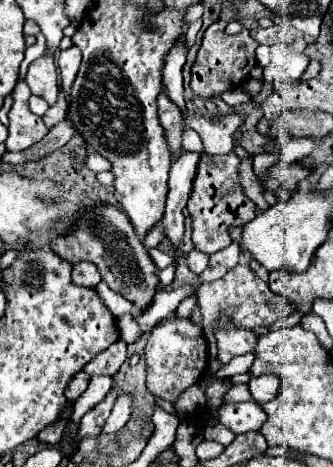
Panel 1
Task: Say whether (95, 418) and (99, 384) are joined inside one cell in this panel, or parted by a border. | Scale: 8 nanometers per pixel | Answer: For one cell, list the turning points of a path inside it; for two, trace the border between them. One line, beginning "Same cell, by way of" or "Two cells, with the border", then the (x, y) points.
Two cells, with the border (78, 431), (81, 418), (92, 407), (102, 402), (112, 389)

